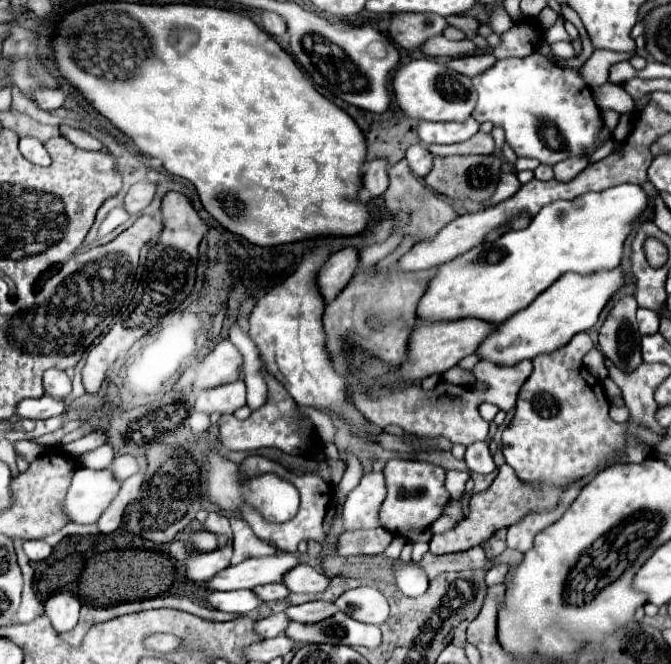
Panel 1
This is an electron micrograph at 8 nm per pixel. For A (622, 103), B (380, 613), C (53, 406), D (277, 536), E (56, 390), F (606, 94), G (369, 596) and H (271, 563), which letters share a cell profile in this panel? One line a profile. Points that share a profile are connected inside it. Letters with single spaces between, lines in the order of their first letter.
A F
B G
C
D
E
H

